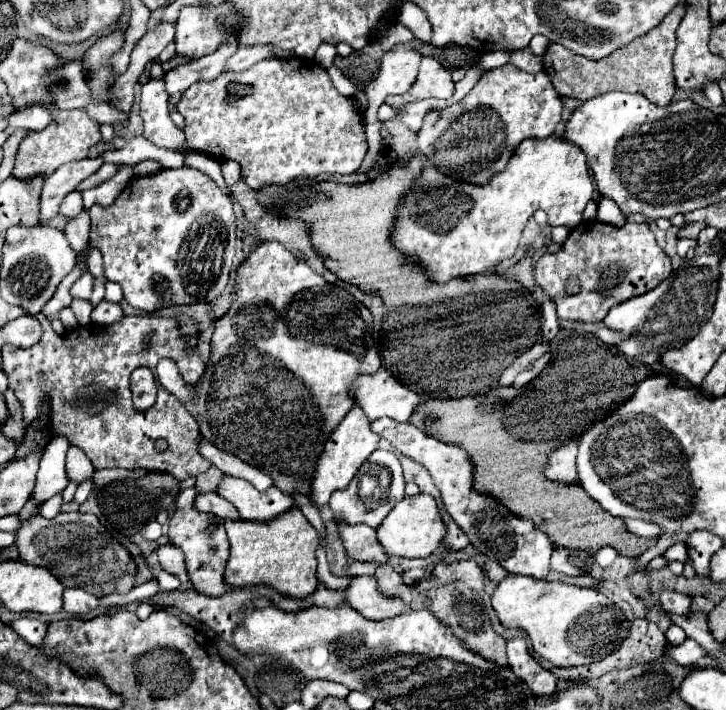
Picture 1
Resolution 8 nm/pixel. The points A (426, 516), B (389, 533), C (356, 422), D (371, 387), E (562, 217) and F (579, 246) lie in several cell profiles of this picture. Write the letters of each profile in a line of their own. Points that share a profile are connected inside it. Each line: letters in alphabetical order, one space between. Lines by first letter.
A B
C
D
E
F

